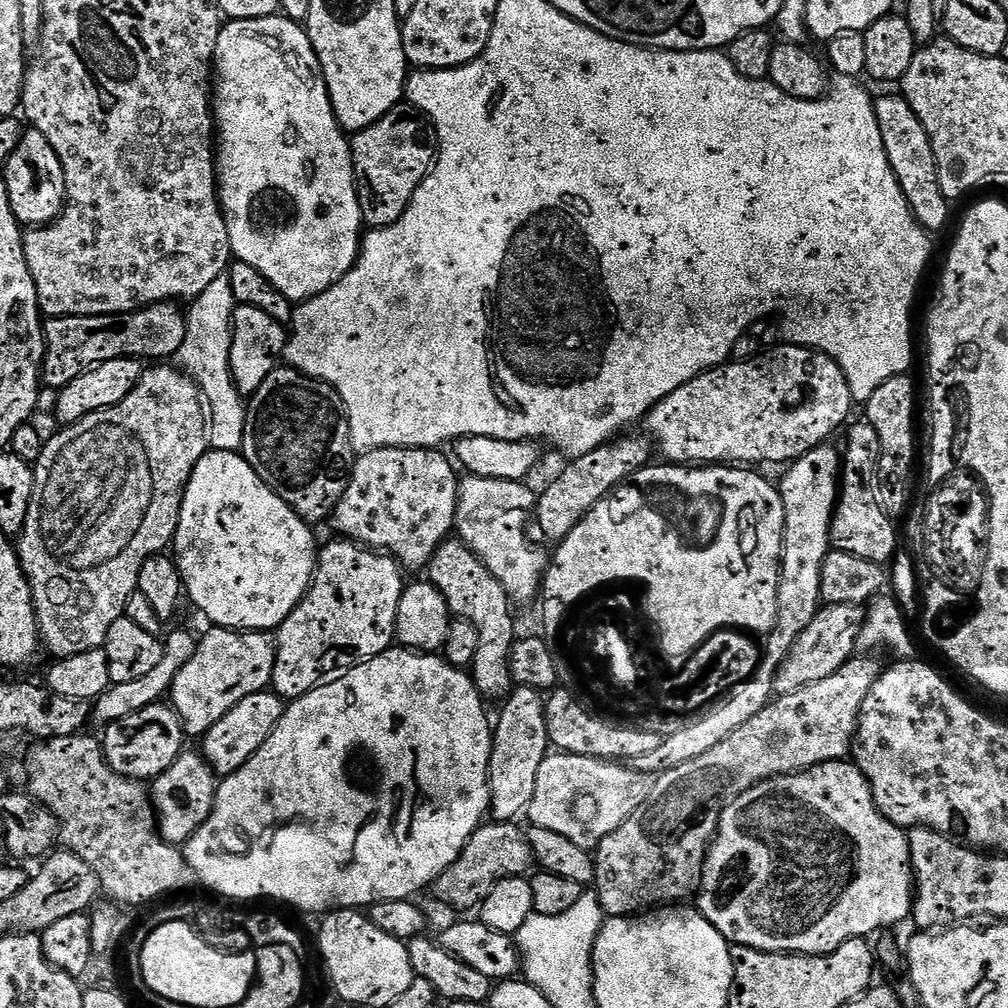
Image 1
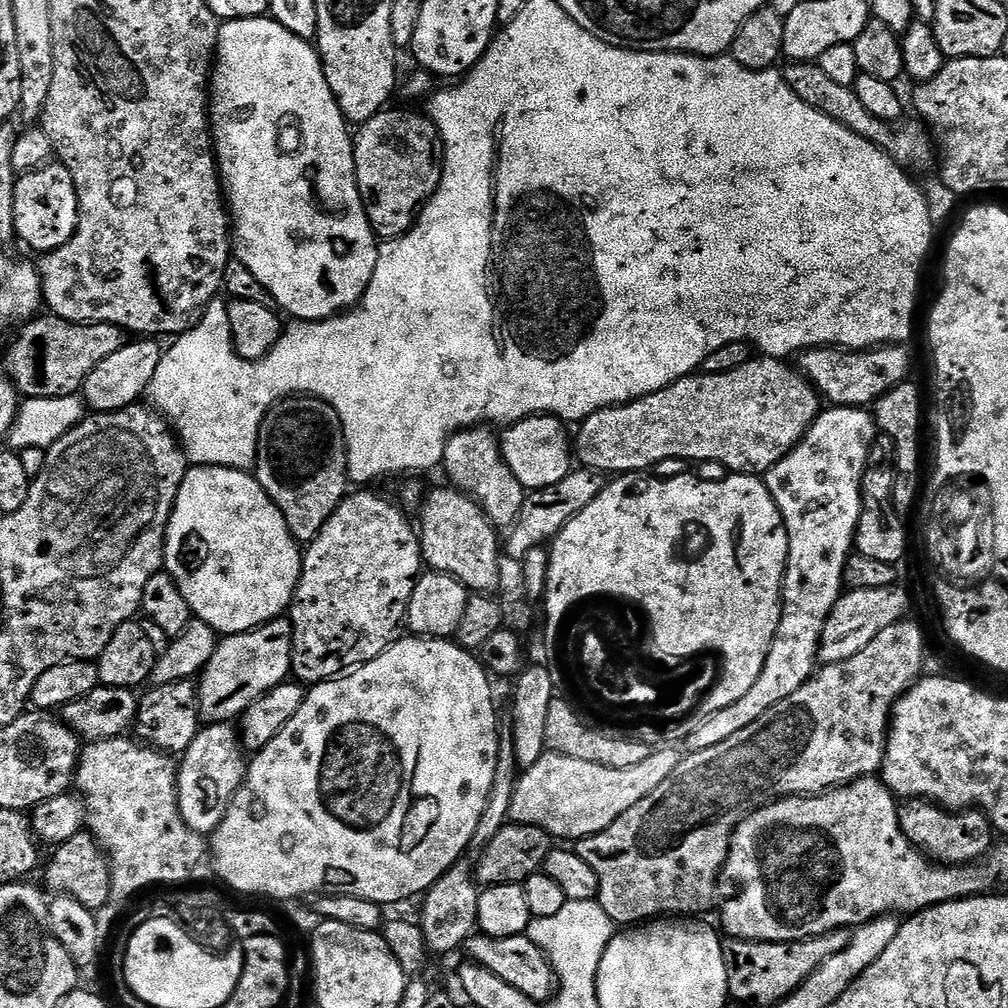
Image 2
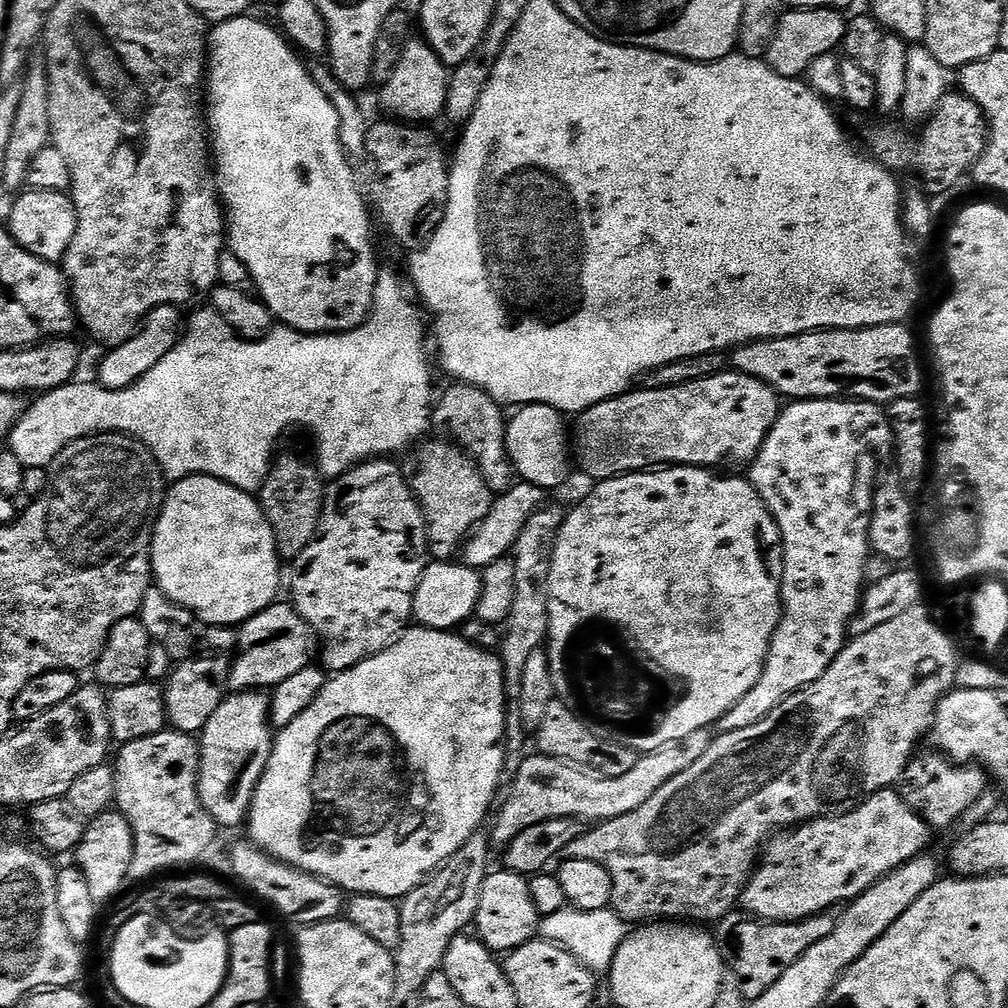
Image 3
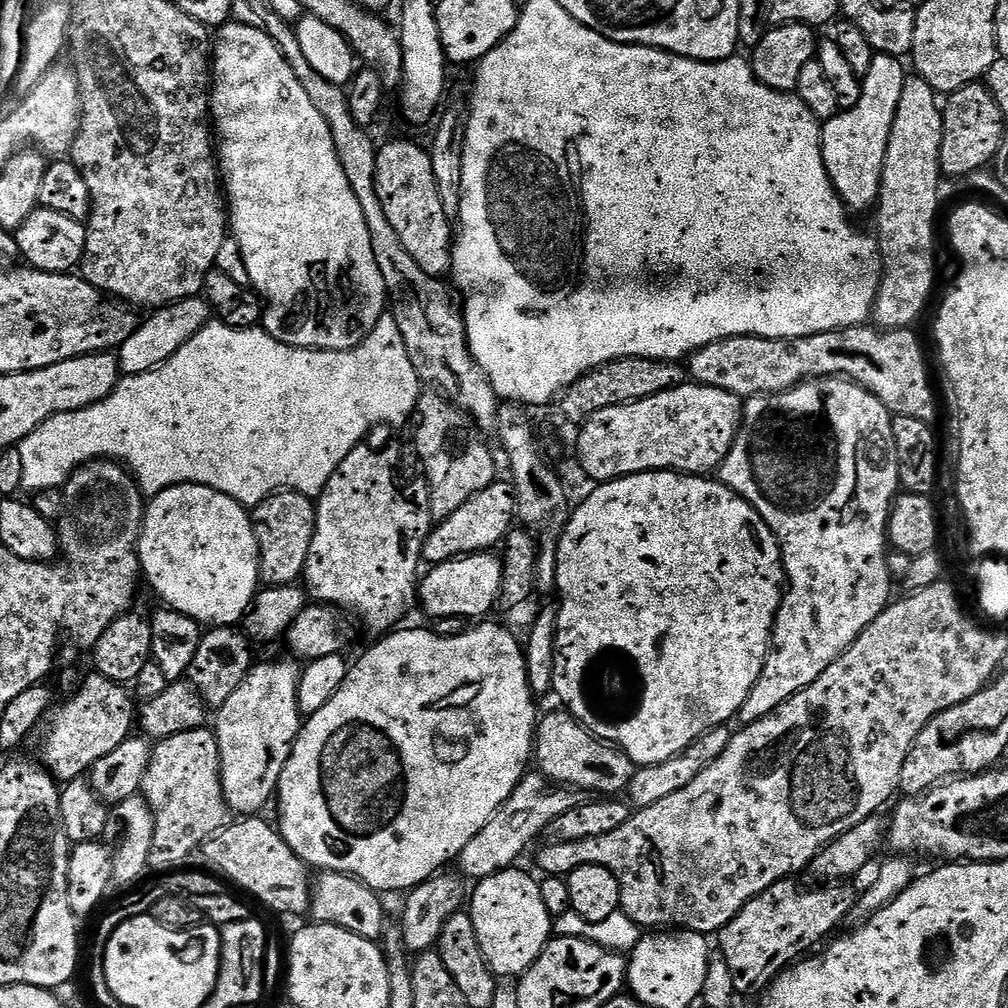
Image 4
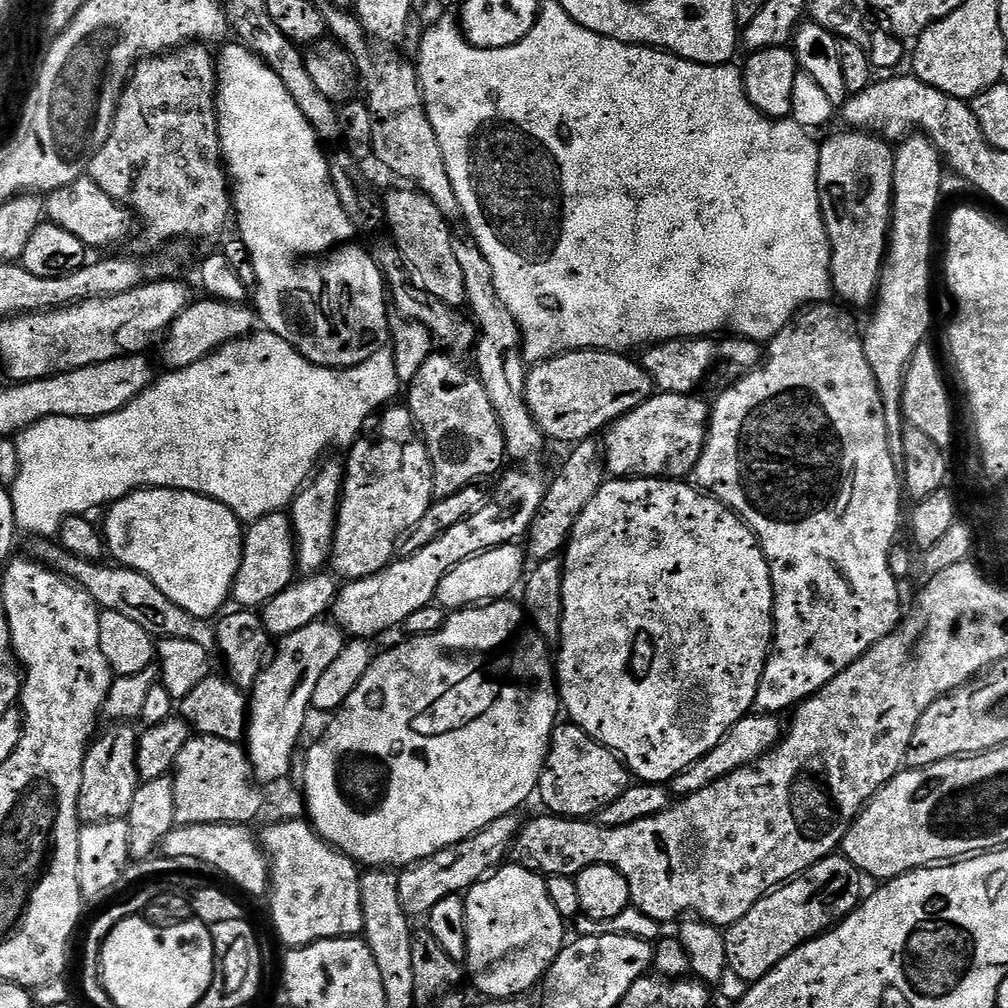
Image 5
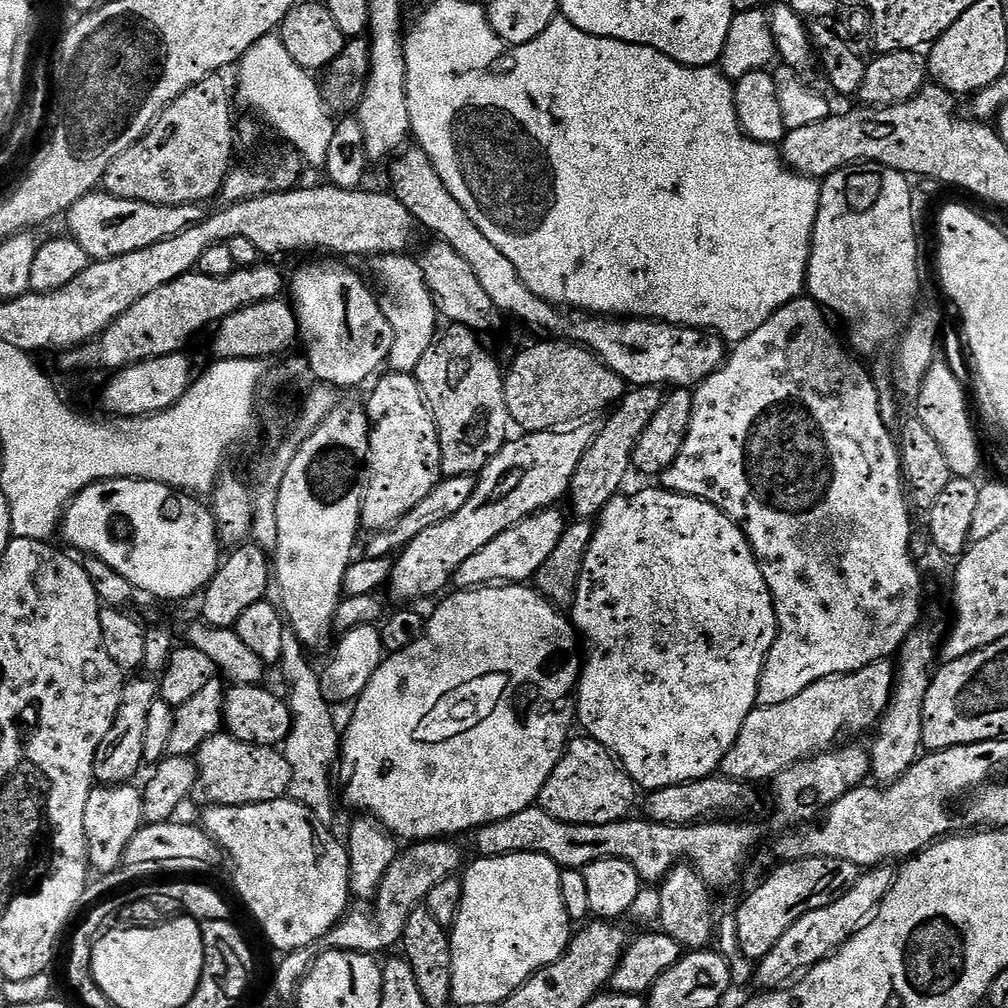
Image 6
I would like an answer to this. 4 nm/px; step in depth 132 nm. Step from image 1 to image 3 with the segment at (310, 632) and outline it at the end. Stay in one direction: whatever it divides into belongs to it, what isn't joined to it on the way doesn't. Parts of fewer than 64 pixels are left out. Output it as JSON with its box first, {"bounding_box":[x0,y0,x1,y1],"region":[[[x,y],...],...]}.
{"bounding_box":[290,458,430,674],"region":[[[373,458],[359,464],[356,468],[351,468],[346,475],[335,477],[333,484],[336,485],[333,488],[331,485],[324,501],[322,527],[316,539],[312,540],[310,546],[306,546],[306,550],[302,550],[300,557],[294,561],[296,573],[292,576],[292,597],[290,597],[290,603],[292,607],[298,610],[298,614],[302,614],[302,618],[306,618],[308,625],[316,631],[316,639],[322,645],[323,667],[332,674],[350,670],[354,666],[361,664],[363,660],[368,660],[371,656],[376,656],[382,650],[386,650],[400,637],[401,632],[409,627],[410,621],[413,619],[412,603],[414,602],[416,587],[422,578],[424,569],[430,563],[428,523],[424,521],[424,511],[420,509],[420,503],[416,501],[411,483],[406,479],[406,476],[400,473],[399,466],[392,463],[396,462],[388,458]]]}

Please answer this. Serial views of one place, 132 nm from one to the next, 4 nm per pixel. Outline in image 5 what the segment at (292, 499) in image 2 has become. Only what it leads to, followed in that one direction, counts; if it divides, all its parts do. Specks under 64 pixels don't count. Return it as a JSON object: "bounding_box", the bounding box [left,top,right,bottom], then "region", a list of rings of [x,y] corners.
{"bounding_box":[231,511,297,610],"region":[[[287,511],[271,512],[251,521],[244,534],[242,562],[234,578],[231,603],[244,610],[263,609],[272,598],[289,588],[297,576],[296,531],[292,528],[291,515]]]}

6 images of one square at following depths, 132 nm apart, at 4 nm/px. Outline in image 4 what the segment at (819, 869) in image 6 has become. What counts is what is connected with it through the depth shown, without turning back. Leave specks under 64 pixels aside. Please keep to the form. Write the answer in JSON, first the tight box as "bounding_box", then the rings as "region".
{"bounding_box":[718,878,858,996],"region":[[[792,878],[779,880],[774,886],[770,886],[762,894],[753,898],[718,933],[720,939],[718,950],[726,958],[726,966],[730,966],[730,974],[734,974],[734,986],[741,996],[763,993],[781,972],[791,968],[801,958],[807,957],[813,951],[811,948],[815,944],[823,945],[833,935],[831,932],[840,923],[845,923],[858,899],[857,889],[847,888],[849,885],[844,882],[837,883],[835,886],[816,886],[820,888],[808,889],[799,888],[796,882]]]}

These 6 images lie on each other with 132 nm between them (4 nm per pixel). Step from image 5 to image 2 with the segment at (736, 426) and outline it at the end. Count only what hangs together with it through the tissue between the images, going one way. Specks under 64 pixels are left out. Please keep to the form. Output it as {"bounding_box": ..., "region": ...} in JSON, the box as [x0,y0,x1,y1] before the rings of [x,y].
{"bounding_box":[686,406,878,752],"region":[[[828,406],[821,411],[820,415],[810,426],[810,430],[800,443],[797,444],[795,450],[790,454],[786,454],[786,458],[782,458],[775,464],[770,471],[763,473],[762,479],[765,486],[770,490],[770,494],[774,498],[774,502],[778,506],[778,510],[784,519],[784,525],[788,531],[788,569],[784,572],[784,587],[782,589],[782,607],[780,610],[780,621],[778,622],[778,630],[774,634],[774,642],[772,648],[768,651],[766,658],[766,666],[762,666],[762,674],[758,674],[758,682],[754,682],[754,686],[750,686],[750,690],[743,698],[738,698],[738,702],[734,702],[734,706],[726,706],[726,710],[718,710],[718,714],[710,714],[710,718],[706,722],[702,722],[702,726],[698,726],[698,730],[694,730],[694,734],[690,734],[686,741],[688,752],[701,752],[702,750],[710,750],[710,746],[718,746],[718,742],[726,742],[726,738],[730,738],[733,734],[738,734],[738,730],[746,730],[746,726],[750,726],[753,722],[758,722],[758,718],[762,718],[762,714],[766,714],[766,710],[770,710],[774,706],[778,706],[778,702],[783,702],[785,698],[790,698],[790,694],[794,694],[794,690],[798,690],[809,680],[817,671],[818,657],[820,655],[820,638],[822,630],[826,626],[826,618],[830,618],[830,610],[834,610],[834,606],[839,602],[842,593],[845,591],[844,567],[848,561],[848,557],[853,555],[854,541],[856,539],[856,527],[860,521],[860,513],[862,511],[862,501],[860,499],[860,486],[864,482],[864,473],[869,467],[868,451],[872,448],[872,443],[878,437],[878,429],[871,411],[864,408],[842,408],[839,406]]]}

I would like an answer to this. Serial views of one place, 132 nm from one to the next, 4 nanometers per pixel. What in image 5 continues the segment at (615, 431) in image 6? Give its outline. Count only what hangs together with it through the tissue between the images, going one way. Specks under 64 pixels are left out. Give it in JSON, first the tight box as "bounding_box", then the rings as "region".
{"bounding_box":[526,439,606,562],"region":[[[599,439],[581,440],[578,444],[571,445],[568,457],[564,460],[564,465],[560,468],[560,473],[556,476],[556,481],[549,483],[544,489],[544,501],[540,507],[540,513],[534,518],[534,522],[526,533],[526,556],[529,561],[539,562],[550,558],[551,556],[560,556],[563,553],[568,539],[572,537],[574,526],[578,522],[578,518],[582,514],[582,510],[586,510],[586,506],[590,506],[590,501],[594,498],[594,494],[598,494],[598,490],[604,485],[606,479],[606,469],[604,467],[604,449]]]}

